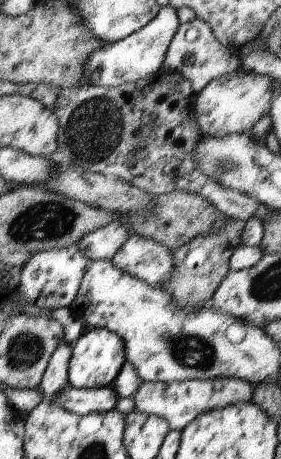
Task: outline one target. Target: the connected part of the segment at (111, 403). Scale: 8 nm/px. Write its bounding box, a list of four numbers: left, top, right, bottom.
[54,385,118,415]

